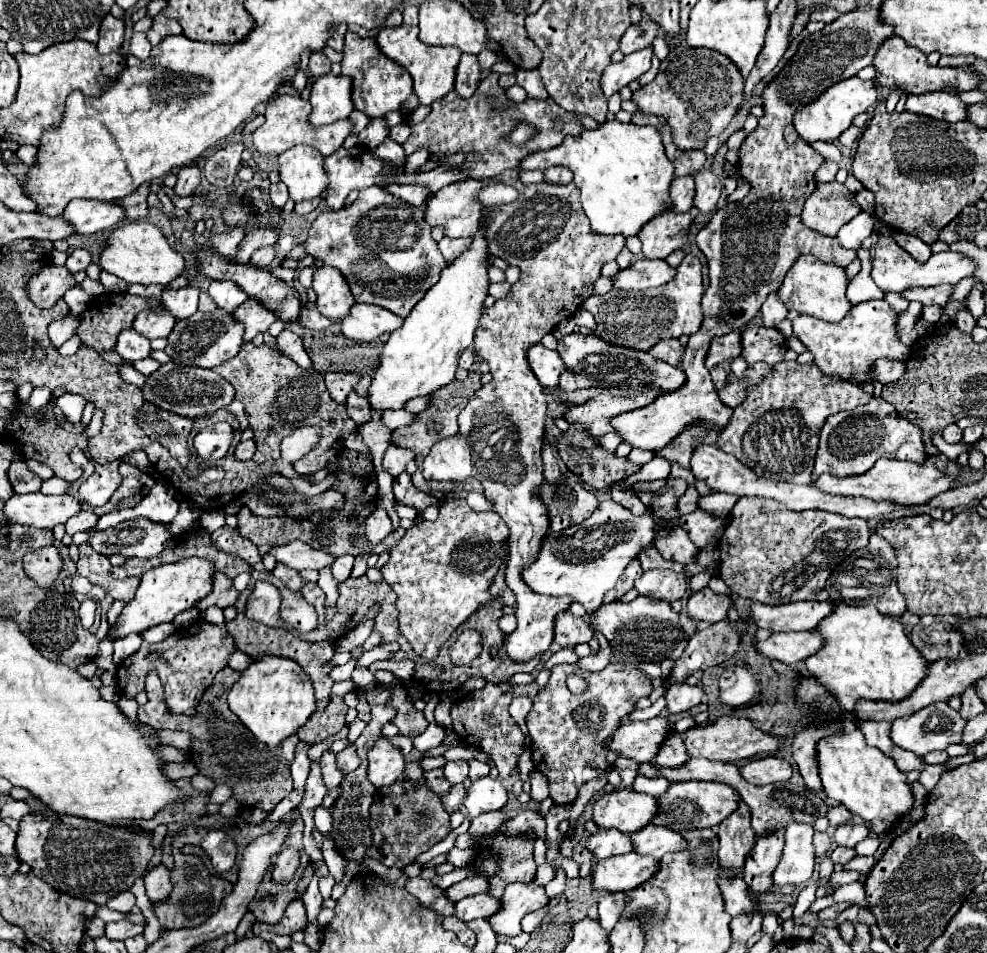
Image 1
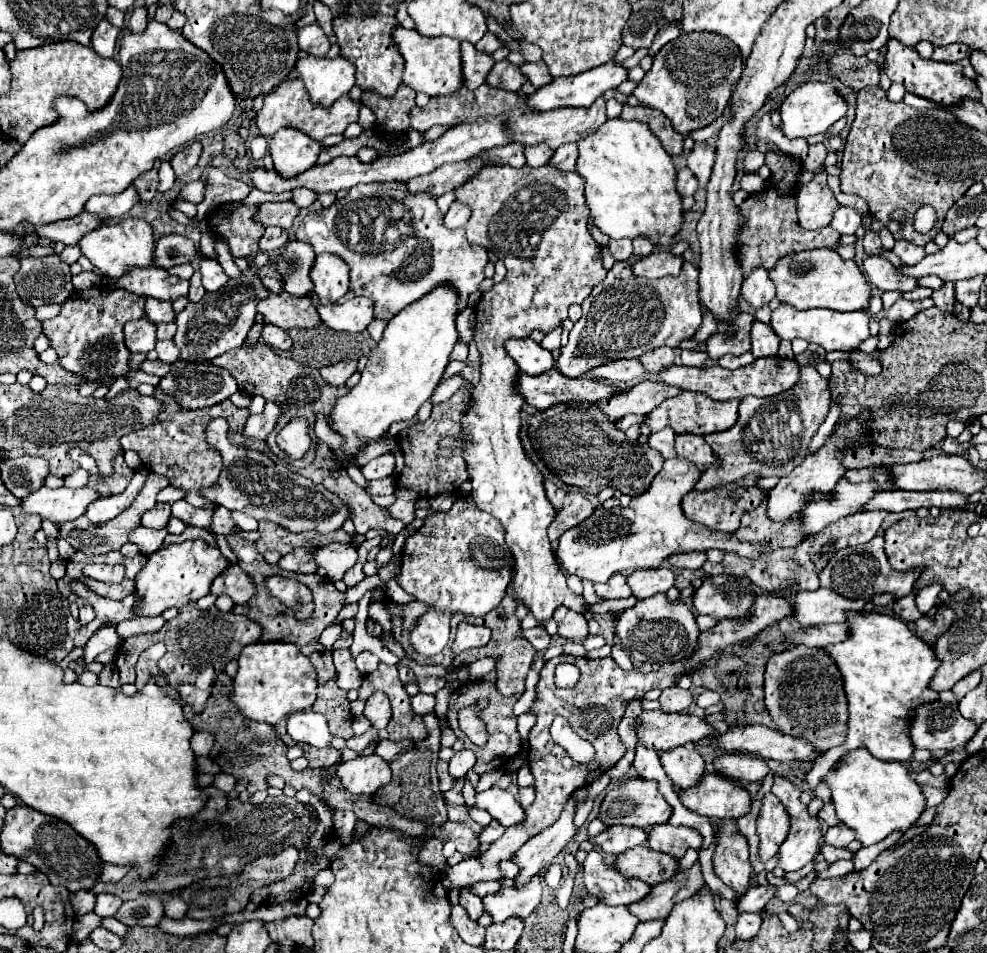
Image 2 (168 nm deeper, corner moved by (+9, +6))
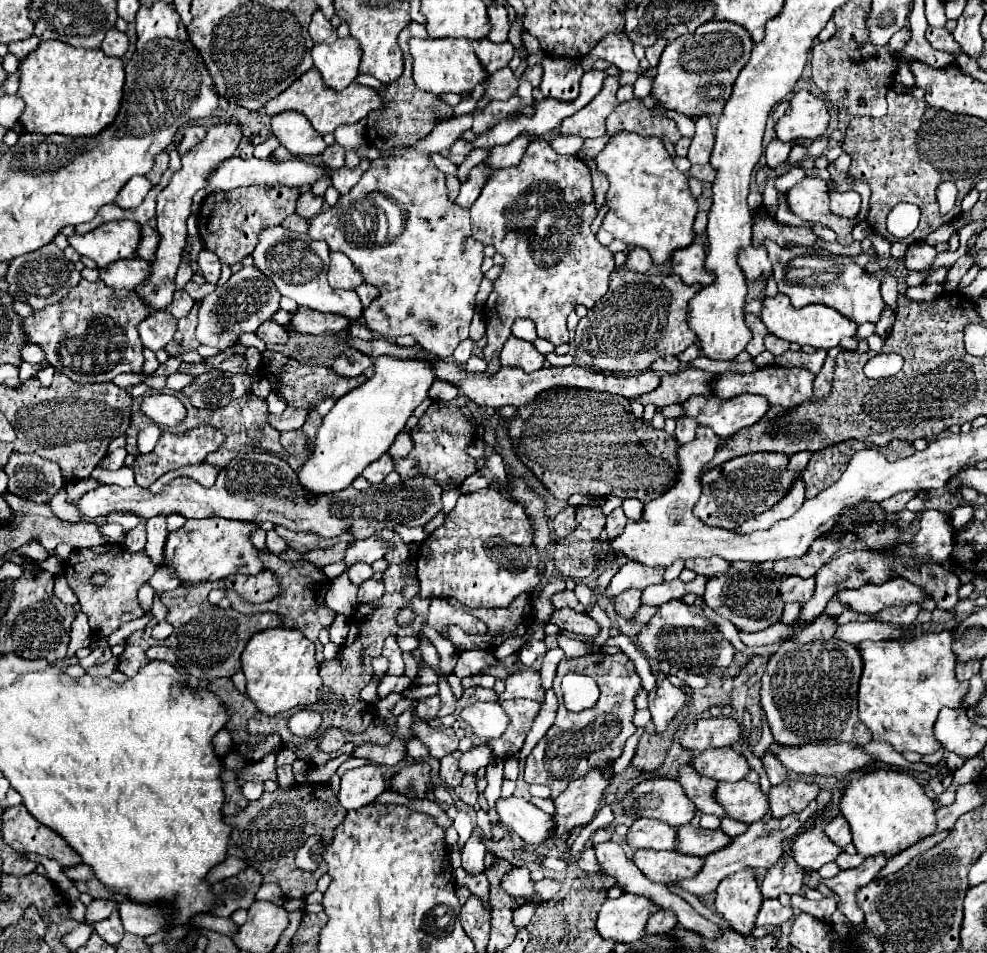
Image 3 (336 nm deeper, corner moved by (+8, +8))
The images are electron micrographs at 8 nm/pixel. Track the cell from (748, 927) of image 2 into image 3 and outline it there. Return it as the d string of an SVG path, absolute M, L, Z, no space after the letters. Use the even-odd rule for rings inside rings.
M763 900L763 906L761 906L759 916L757 916L757 926L767 926L767 924L781 926L791 916L793 916L793 908L781 906L779 900Z

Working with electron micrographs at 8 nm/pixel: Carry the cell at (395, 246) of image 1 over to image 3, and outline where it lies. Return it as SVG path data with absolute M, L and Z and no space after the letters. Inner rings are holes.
M461 114L461 116L455 116L453 120L449 122L443 122L439 126L435 126L435 130L431 134L427 134L425 138L421 138L421 142L413 144L407 148L405 154L401 156L381 156L377 160L373 160L369 164L369 170L363 172L363 176L359 178L359 182L339 198L337 206L321 212L319 216L315 216L311 222L309 222L309 236L315 238L315 240L325 240L331 248L331 252L343 252L351 258L351 262L355 264L355 268L365 276L365 282L379 288L379 298L373 300L373 304L369 308L363 310L363 318L367 322L367 328L385 336L387 340L395 340L399 336L405 336L405 334L411 334L425 350L437 354L439 358L449 358L453 354L453 350L457 348L457 344L465 338L469 338L469 326L471 326L471 320L473 320L473 312L475 312L475 296L477 296L477 290L479 290L479 282L483 280L483 272L481 272L481 262L483 262L483 244L473 240L471 236L471 226L469 226L469 210L467 208L461 208L453 202L449 202L447 198L447 188L445 188L445 174L437 170L437 166L433 164L431 160L431 154L435 152L443 152L445 148L449 148L463 132L471 130L471 124L473 124L473 114Z

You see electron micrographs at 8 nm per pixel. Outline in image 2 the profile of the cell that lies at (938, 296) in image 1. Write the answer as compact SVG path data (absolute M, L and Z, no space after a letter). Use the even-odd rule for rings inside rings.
M868 256L864 260L864 272L868 280L883 291L910 292L918 288L918 280L916 278L908 278L902 276L893 267L893 265L880 258L880 256Z

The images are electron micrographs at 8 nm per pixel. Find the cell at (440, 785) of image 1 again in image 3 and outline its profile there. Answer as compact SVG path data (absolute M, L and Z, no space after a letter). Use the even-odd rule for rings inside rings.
M445 756L441 760L441 782L447 786L447 788L455 788L461 784L463 780L463 770L459 768L459 762L453 758L453 756Z

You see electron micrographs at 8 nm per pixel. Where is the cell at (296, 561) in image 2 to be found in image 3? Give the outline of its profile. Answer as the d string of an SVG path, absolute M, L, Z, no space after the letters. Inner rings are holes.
M339 542L335 544L333 548L327 548L327 550L311 550L307 554L303 554L311 564L315 564L317 568L323 568L327 564L333 564L333 562L339 562L345 558L345 550L347 550L347 542Z

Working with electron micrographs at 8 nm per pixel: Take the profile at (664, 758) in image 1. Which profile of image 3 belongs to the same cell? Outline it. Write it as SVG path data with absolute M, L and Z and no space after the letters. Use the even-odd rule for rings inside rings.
M683 766L677 780L681 782L681 786L687 792L687 796L695 802L695 806L703 814L713 814L713 816L719 816L719 818L727 816L723 806L713 798L713 790L717 788L715 780L697 774L691 766Z

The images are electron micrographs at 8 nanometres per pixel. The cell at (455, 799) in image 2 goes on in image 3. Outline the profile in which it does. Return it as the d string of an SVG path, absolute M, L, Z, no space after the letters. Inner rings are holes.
M465 774L463 782L453 790L453 794L455 794L457 798L461 798L465 804L475 806L475 804L477 804L477 796L479 796L479 792L477 792L477 788L475 788L475 782L477 782L475 774Z

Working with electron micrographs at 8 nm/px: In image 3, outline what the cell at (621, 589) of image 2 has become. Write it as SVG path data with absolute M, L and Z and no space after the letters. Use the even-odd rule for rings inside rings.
M627 590L627 592L619 594L613 602L615 602L615 610L621 618L633 620L637 610L641 608L641 592L639 590Z

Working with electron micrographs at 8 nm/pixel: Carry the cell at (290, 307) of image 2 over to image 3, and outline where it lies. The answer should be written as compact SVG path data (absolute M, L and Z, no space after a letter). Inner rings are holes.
M299 308L293 314L291 326L303 334L323 334L323 332L347 330L351 326L351 322L349 322L349 318L341 318L337 314L321 314L317 310Z

